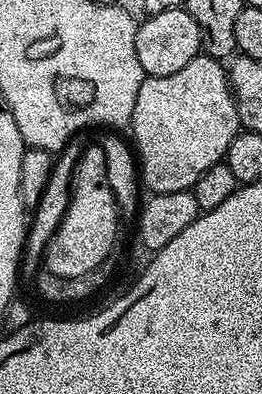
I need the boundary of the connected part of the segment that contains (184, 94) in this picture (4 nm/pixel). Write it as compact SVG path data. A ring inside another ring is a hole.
M204 53L197 55L190 63L183 65L179 73L167 73L167 77L148 76L139 85L139 97L135 97L133 110L132 142L135 144L136 158L139 160L140 182L154 195L179 193L192 189L199 177L211 169L211 165L224 160L231 141L242 130L241 118L237 112L237 102L229 88L229 77L222 60L212 59Z

